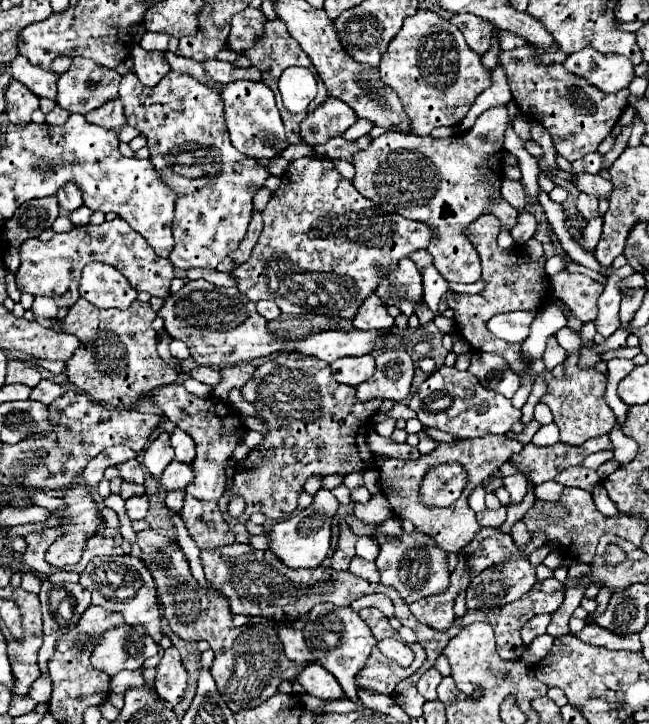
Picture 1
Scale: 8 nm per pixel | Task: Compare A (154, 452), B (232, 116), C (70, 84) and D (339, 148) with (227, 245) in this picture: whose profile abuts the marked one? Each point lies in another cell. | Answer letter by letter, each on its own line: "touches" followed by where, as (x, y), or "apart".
A: apart
B: touches (228, 131)
C: touches (118, 86)
D: apart

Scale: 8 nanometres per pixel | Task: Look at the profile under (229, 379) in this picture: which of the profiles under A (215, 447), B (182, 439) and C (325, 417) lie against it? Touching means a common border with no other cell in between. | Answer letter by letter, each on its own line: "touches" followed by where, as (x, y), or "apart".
A: touches (219, 398)
B: apart
C: touches (249, 379)

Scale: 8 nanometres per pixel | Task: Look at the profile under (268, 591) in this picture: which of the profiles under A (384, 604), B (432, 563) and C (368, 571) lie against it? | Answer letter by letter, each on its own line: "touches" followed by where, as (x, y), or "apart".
A: touches (378, 592)
B: touches (396, 590)
C: touches (362, 577)

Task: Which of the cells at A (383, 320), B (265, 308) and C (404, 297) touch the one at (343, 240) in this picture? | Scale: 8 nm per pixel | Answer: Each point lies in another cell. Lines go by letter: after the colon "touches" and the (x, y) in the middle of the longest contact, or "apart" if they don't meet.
A: touches (360, 305)
B: touches (272, 302)
C: touches (389, 270)

